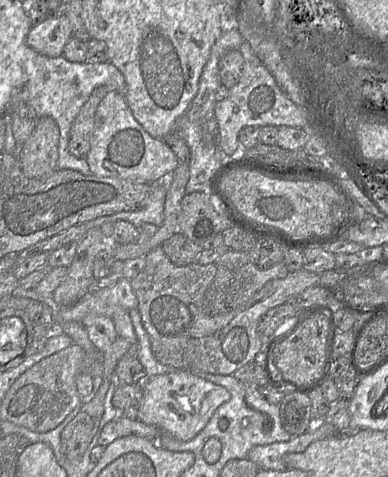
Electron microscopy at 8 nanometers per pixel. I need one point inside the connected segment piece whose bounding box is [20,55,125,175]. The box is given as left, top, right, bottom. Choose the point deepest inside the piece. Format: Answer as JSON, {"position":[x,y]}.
{"position":[58,88]}

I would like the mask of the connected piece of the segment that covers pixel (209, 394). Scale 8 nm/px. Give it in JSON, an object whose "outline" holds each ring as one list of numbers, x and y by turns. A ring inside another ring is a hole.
{"outline":[[186,370,146,377,141,387,138,420,180,441,193,439,207,425,215,410,230,400,230,393,224,387]]}

